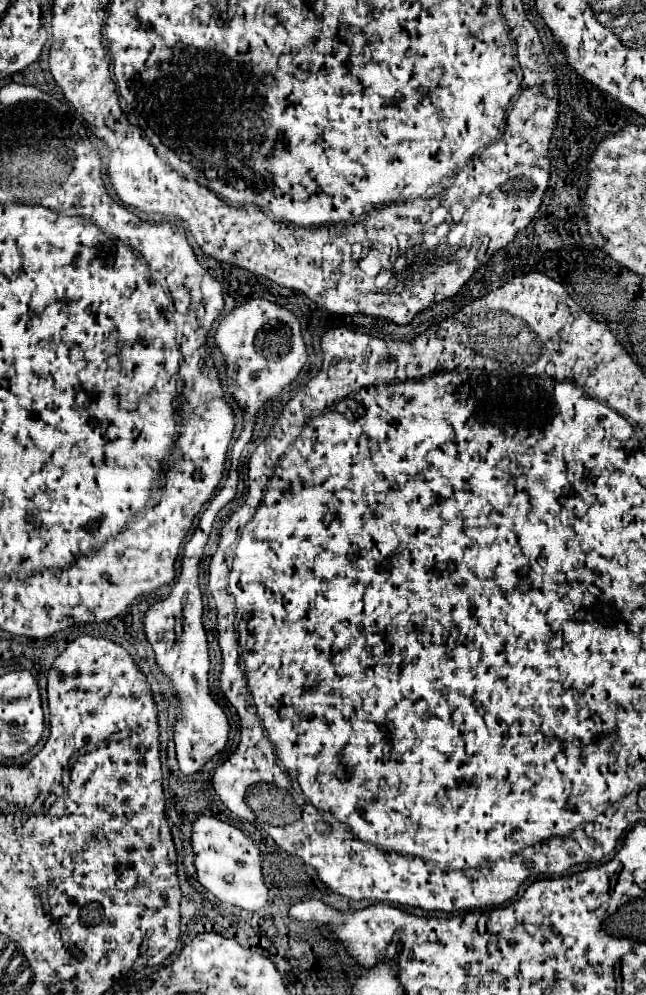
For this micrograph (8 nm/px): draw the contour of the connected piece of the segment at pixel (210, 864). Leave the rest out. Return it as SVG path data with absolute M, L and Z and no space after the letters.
M198 816L192 822L190 844L198 882L218 900L252 912L260 910L268 902L268 888L262 878L258 848L242 830L214 816Z

